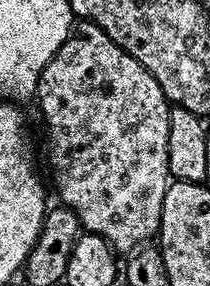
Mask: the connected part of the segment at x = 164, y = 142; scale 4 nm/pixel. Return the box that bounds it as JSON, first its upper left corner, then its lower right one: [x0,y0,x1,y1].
[37,20,173,254]

